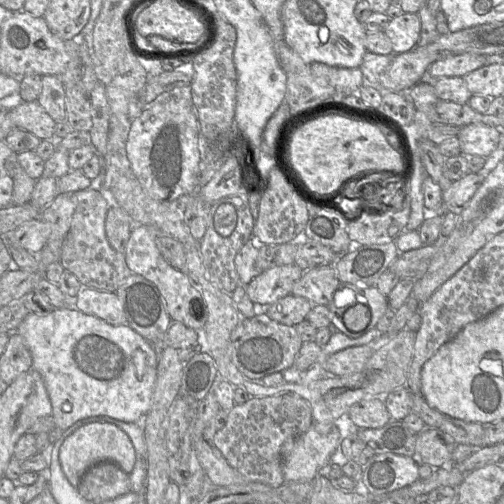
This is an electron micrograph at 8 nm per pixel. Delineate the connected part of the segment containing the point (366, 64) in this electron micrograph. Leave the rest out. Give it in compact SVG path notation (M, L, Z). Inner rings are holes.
M367 51L360 65L365 84L380 92L397 92L397 86L388 76L388 66L391 62L392 55L381 55Z

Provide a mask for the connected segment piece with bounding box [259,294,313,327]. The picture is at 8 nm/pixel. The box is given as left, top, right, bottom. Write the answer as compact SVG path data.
M290 294L266 308L259 309L264 310L266 315L275 322L294 327L306 319L312 306L307 299Z

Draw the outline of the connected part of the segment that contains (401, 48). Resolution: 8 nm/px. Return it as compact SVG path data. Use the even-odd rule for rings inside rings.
M403 13L390 19L385 30L394 54L401 54L414 49L421 34L421 20L418 13Z

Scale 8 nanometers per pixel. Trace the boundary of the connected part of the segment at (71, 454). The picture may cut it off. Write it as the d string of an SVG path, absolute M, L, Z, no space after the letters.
M91 423L76 429L64 440L59 450L59 462L67 480L77 488L85 472L101 462L113 462L130 474L135 465L135 450L128 435L117 426Z

